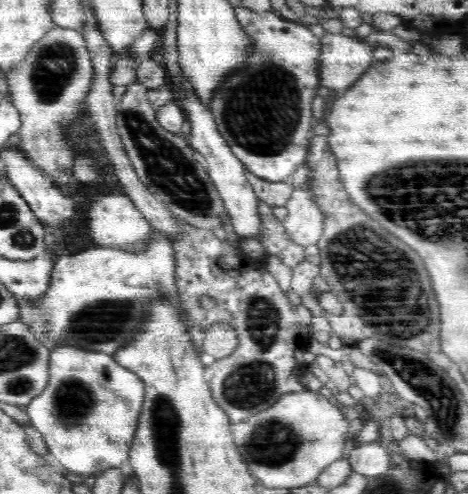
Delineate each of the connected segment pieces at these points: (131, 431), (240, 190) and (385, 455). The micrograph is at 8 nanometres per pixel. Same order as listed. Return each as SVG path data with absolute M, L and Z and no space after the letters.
M56 341L49 346L49 382L42 394L23 408L28 408L32 426L44 434L50 446L52 455L43 457L46 462L58 472L67 474L65 468L68 468L70 472L86 475L110 467L126 466L145 398L144 380L130 368L122 366L112 354L86 349L68 341Z
M189 85L187 86L188 96L186 102L182 103L182 107L191 124L191 137L189 138L190 146L202 154L207 163L207 172L210 174L213 184L218 189L220 196L223 198L225 211L230 218L230 226L234 230L234 234L240 239L248 238L248 240L258 240L264 234L264 221L260 215L260 200L256 191L252 188L247 180L244 172L244 164L233 153L232 150L224 143L222 135L218 130L217 124L210 112L207 112L201 104L197 104L197 100L191 94Z
M385 438L358 445L350 451L348 460L356 472L366 475L380 476L392 466Z

